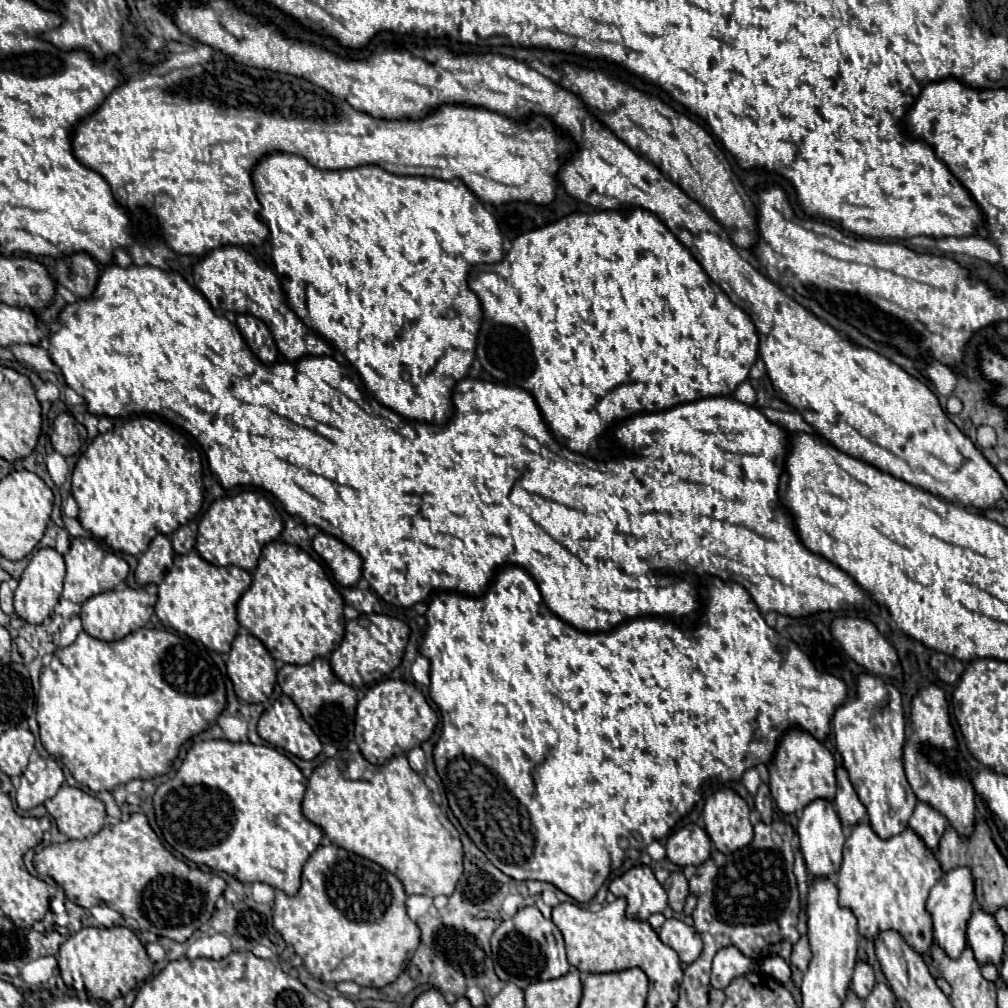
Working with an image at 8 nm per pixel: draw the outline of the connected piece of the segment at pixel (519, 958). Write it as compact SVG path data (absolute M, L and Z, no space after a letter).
M527 906L517 910L511 920L501 922L491 938L493 962L497 964L495 972L501 980L513 982L519 988L527 988L537 980L553 980L561 978L569 972L569 962L565 958L565 944L559 928L553 920L547 920L537 906Z

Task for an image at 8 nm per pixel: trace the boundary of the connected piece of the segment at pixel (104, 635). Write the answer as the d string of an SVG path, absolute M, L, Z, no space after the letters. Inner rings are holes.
M123 588L123 590L109 590L109 592L103 592L103 594L97 594L81 606L83 630L89 636L105 640L105 642L121 640L123 636L135 632L137 628L141 628L149 622L151 614L155 610L155 602L157 602L157 596L147 594L143 588L139 588L139 590Z

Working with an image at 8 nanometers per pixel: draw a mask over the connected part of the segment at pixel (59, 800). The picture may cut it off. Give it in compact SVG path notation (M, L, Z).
M63 784L59 792L45 802L47 812L55 818L59 832L67 838L83 840L95 836L105 826L105 804L69 784Z

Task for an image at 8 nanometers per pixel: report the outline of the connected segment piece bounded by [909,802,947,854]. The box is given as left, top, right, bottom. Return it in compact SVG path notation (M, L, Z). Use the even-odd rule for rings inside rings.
M917 802L915 812L909 820L909 828L925 842L925 846L933 854L937 854L939 840L941 840L945 828L947 828L947 820L937 810L933 810L931 806L927 806L923 802Z

